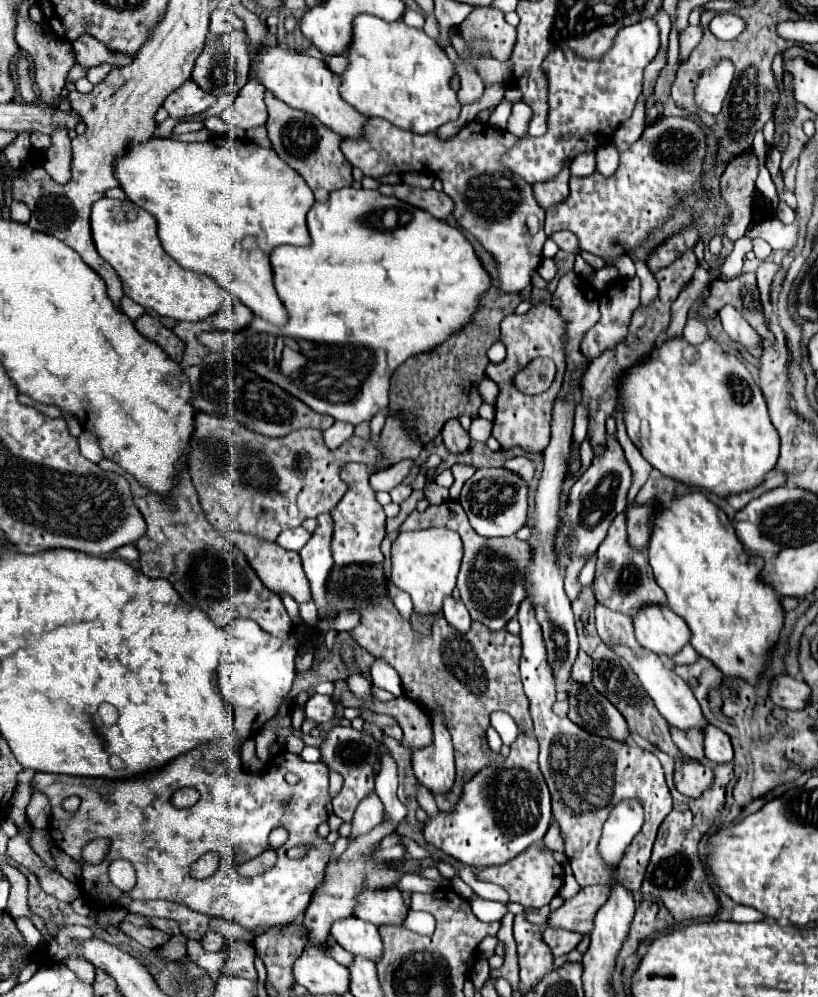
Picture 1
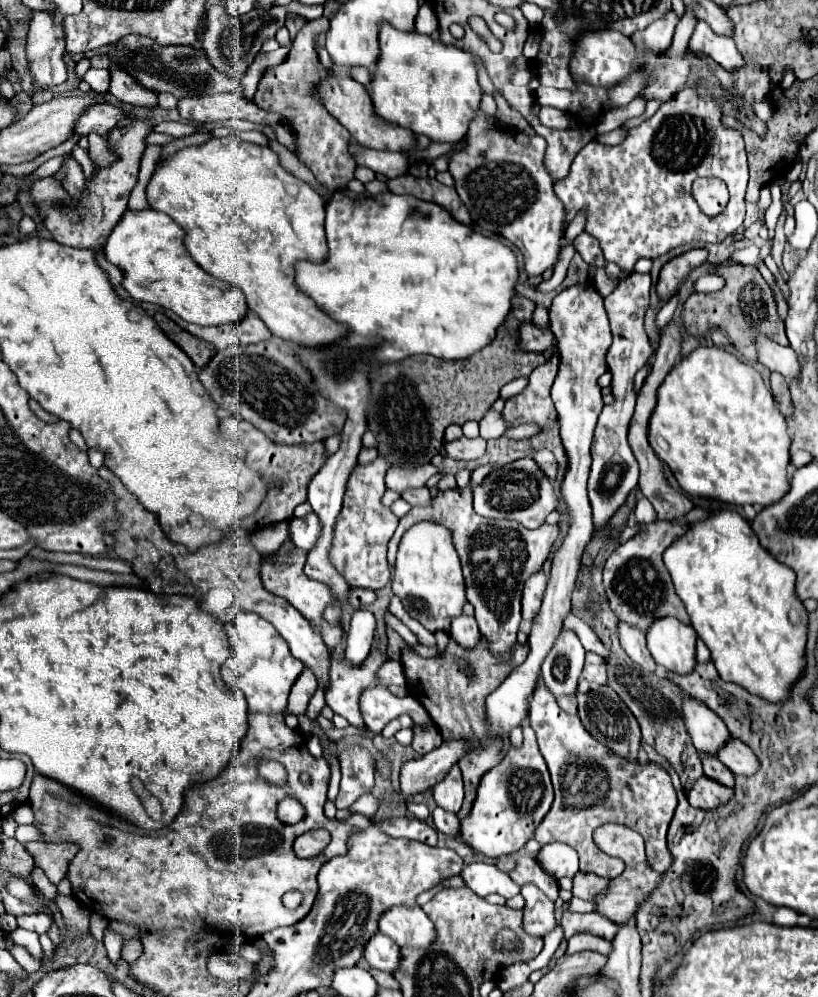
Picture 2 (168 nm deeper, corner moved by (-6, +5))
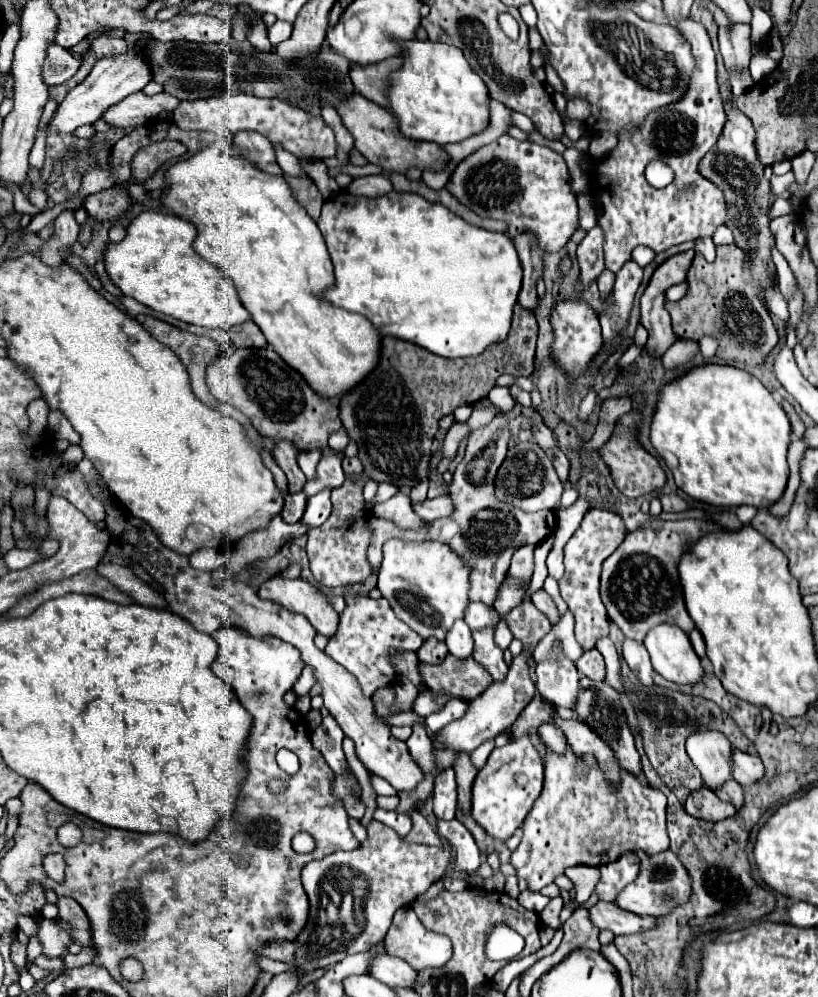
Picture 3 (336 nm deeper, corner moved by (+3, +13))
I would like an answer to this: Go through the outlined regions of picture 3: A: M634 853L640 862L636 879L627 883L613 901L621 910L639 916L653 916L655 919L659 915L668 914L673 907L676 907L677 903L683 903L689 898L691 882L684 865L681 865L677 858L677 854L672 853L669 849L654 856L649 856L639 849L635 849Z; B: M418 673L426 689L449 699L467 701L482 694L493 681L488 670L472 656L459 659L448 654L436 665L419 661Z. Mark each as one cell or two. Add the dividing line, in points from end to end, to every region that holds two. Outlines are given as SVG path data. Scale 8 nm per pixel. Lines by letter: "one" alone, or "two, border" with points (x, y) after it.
A: one
B: one

